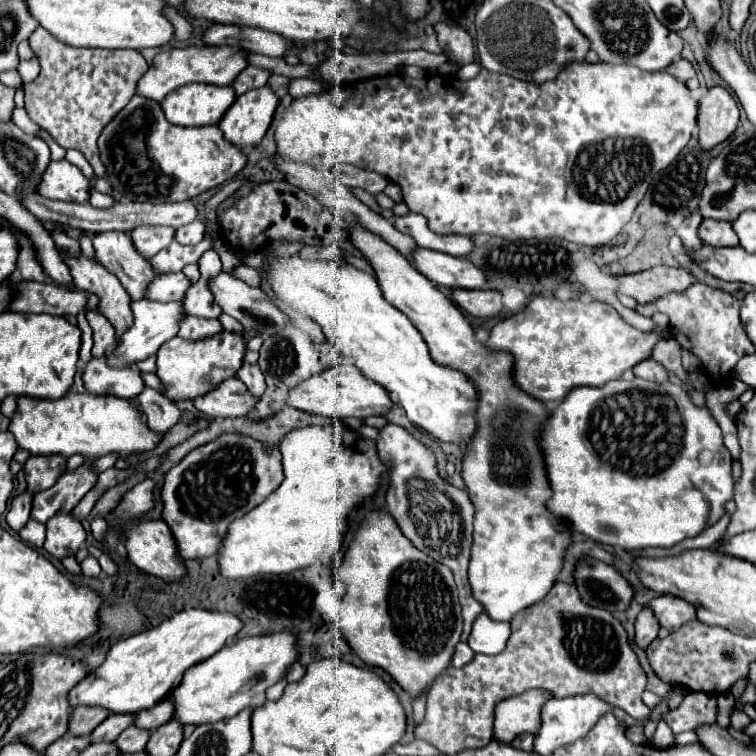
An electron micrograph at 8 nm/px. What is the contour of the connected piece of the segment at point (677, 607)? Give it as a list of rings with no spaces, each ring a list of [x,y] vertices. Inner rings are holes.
[[[661,595],[661,597],[651,599],[647,603],[647,607],[651,607],[651,611],[657,617],[659,625],[665,627],[667,631],[679,629],[687,621],[695,619],[695,607],[693,605],[687,605],[687,601],[683,601],[679,597]]]

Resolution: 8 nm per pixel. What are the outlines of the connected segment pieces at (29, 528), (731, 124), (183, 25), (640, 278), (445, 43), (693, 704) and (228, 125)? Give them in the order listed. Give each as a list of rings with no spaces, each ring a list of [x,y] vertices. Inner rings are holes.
[[[29,521],[29,525],[25,525],[25,529],[19,531],[19,537],[29,543],[29,545],[35,545],[35,547],[43,547],[45,543],[45,525],[37,523],[37,521]]]
[[[711,87],[699,99],[699,145],[713,149],[723,143],[739,123],[739,107],[725,87]]]
[[[166,3],[163,14],[175,29],[175,39],[184,41],[192,36],[193,27],[190,22],[182,17],[169,3]]]
[[[653,267],[649,271],[623,275],[619,291],[643,305],[653,303],[667,293],[681,293],[693,283],[695,277],[687,267]]]
[[[435,23],[433,29],[449,61],[457,61],[461,65],[467,65],[473,61],[473,39],[463,27],[449,25],[449,23]]]
[[[689,693],[677,709],[667,711],[663,715],[663,721],[677,735],[683,731],[691,731],[703,723],[715,723],[715,711],[717,699],[713,695]]]
[[[269,85],[251,89],[235,99],[231,109],[219,121],[219,129],[233,145],[245,149],[259,145],[267,127],[271,125],[273,113],[279,105],[279,97]]]

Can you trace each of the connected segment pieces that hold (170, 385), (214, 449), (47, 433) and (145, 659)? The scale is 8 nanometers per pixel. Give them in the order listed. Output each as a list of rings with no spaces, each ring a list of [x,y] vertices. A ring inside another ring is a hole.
[[[221,331],[215,337],[199,339],[199,341],[187,341],[181,337],[173,337],[171,341],[163,343],[157,353],[157,375],[165,385],[165,397],[171,401],[179,399],[195,399],[197,395],[203,395],[221,381],[235,377],[235,373],[243,365],[245,357],[245,343],[247,339],[241,333]]]
[[[223,433],[217,439],[193,449],[179,465],[169,469],[163,497],[163,519],[175,533],[183,559],[211,557],[219,553],[229,525],[255,509],[283,481],[281,453],[253,437]]]
[[[71,391],[61,399],[17,397],[17,409],[11,417],[9,431],[15,435],[19,447],[31,455],[63,453],[65,457],[71,457],[81,453],[83,457],[101,457],[117,451],[121,457],[127,457],[129,453],[137,455],[149,451],[161,441],[161,435],[147,429],[141,413],[125,399]]]
[[[187,609],[175,613],[161,625],[127,637],[115,643],[101,667],[93,669],[71,693],[71,707],[99,705],[111,713],[139,713],[151,709],[163,701],[179,683],[189,667],[209,659],[217,653],[235,633],[239,633],[243,621],[229,611]]]

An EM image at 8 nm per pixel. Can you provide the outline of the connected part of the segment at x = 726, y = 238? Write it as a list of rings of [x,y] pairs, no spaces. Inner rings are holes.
[[[703,219],[699,225],[699,239],[707,245],[715,247],[735,247],[739,245],[739,239],[735,237],[735,231],[731,229],[729,221],[711,221]]]

